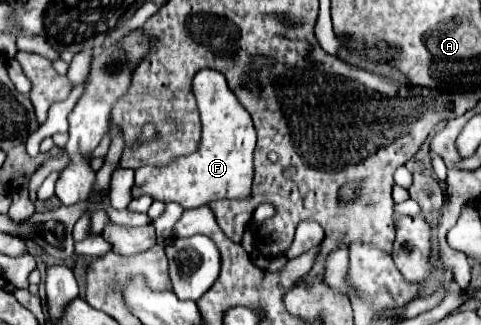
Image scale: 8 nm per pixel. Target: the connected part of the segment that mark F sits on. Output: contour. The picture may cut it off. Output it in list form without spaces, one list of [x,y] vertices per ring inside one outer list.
[[[202,69],[194,77],[194,95],[202,111],[202,149],[188,157],[180,157],[166,167],[136,169],[133,198],[150,195],[164,203],[178,203],[184,209],[208,205],[216,199],[244,199],[252,187],[252,153],[254,153],[254,125],[248,111],[242,109],[234,93],[228,89],[220,71]]]

